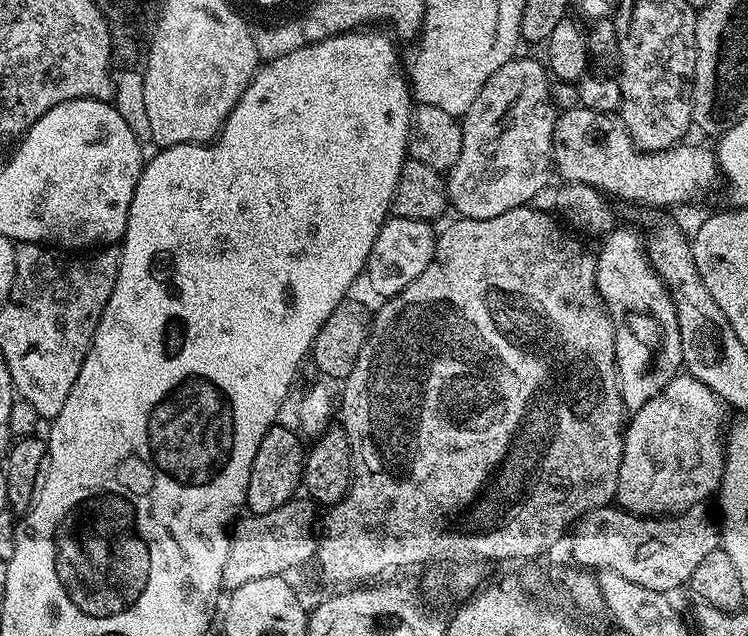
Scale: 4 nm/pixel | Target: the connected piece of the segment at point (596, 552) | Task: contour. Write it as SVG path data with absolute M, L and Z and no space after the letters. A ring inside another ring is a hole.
M696 504L675 514L641 516L638 512L627 512L619 506L595 508L577 520L570 529L566 544L572 547L571 563L589 570L614 570L616 574L622 574L622 578L638 582L638 586L646 586L646 590L672 594L675 588L683 584L685 587L691 581L694 569L705 560L706 554L714 554L714 550L721 547L717 517L713 513L711 516L706 509L704 504Z

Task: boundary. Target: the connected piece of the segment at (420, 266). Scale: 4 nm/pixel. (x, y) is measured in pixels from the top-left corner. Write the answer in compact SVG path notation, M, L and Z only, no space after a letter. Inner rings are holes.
M392 216L385 220L382 230L378 230L378 238L374 238L374 246L370 250L366 280L380 298L397 296L403 288L410 286L426 266L430 266L430 258L434 258L437 229L429 221L415 220Z

